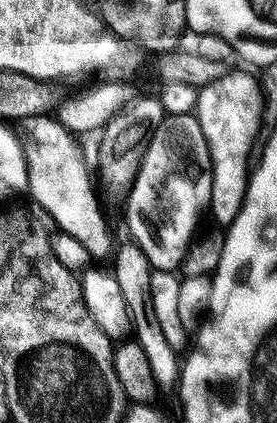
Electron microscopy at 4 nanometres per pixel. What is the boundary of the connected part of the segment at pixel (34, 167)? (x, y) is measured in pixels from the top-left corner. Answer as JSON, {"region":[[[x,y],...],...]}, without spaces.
{"region":[[[41,114],[27,118],[21,126],[20,141],[30,181],[29,197],[49,212],[50,219],[61,233],[76,236],[76,240],[80,240],[80,244],[84,244],[84,248],[95,259],[109,259],[116,241],[106,227],[106,218],[102,215],[102,206],[98,203],[90,170],[78,147],[79,139],[68,128],[60,125],[54,116]]]}

